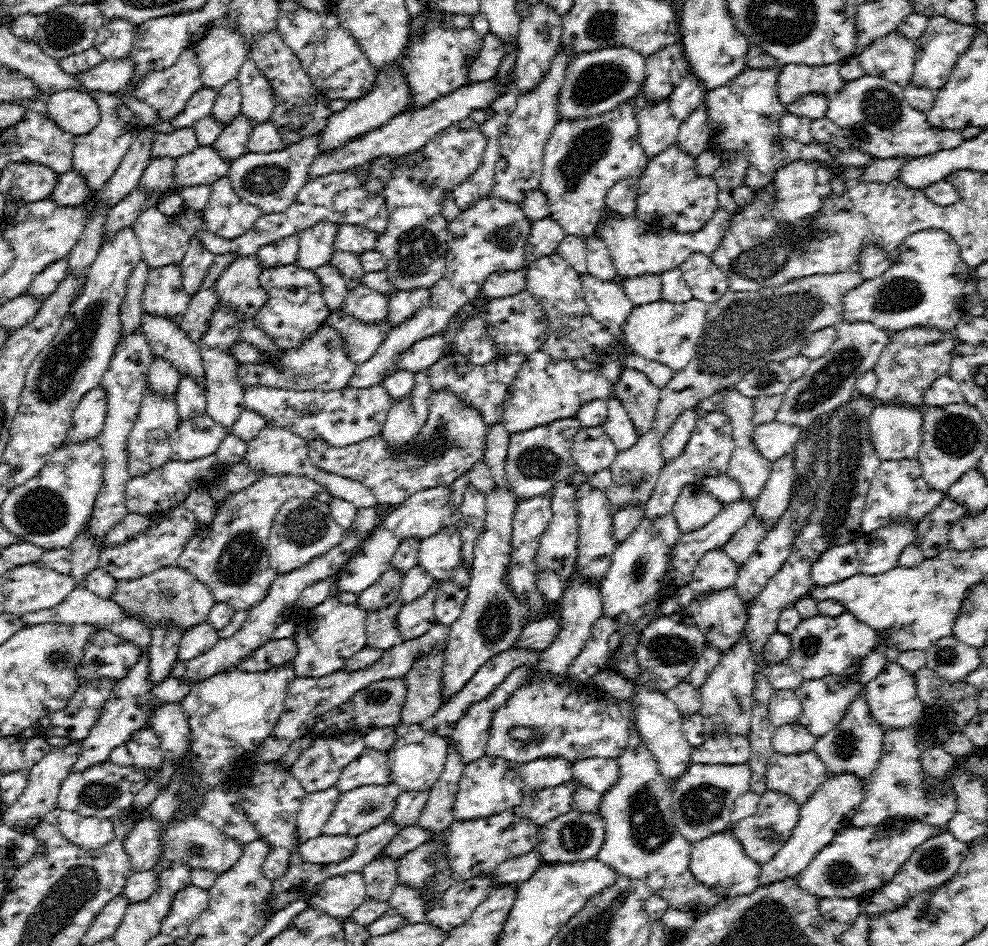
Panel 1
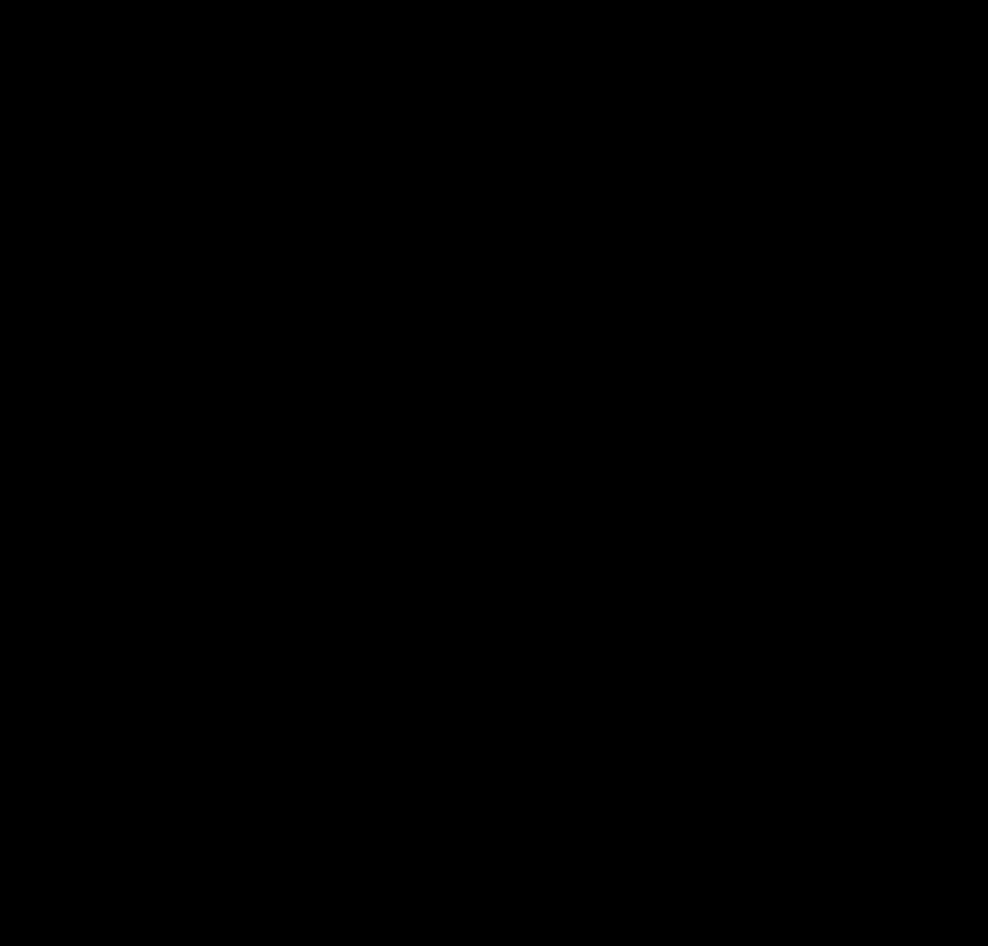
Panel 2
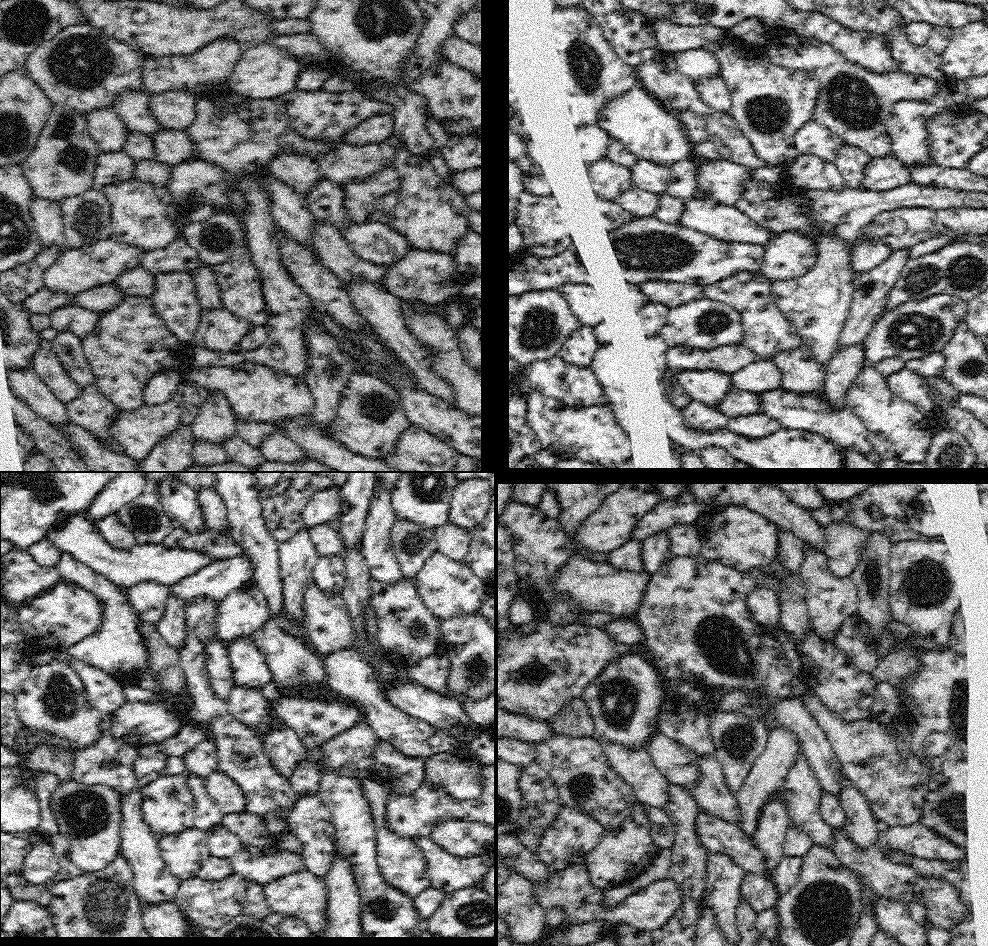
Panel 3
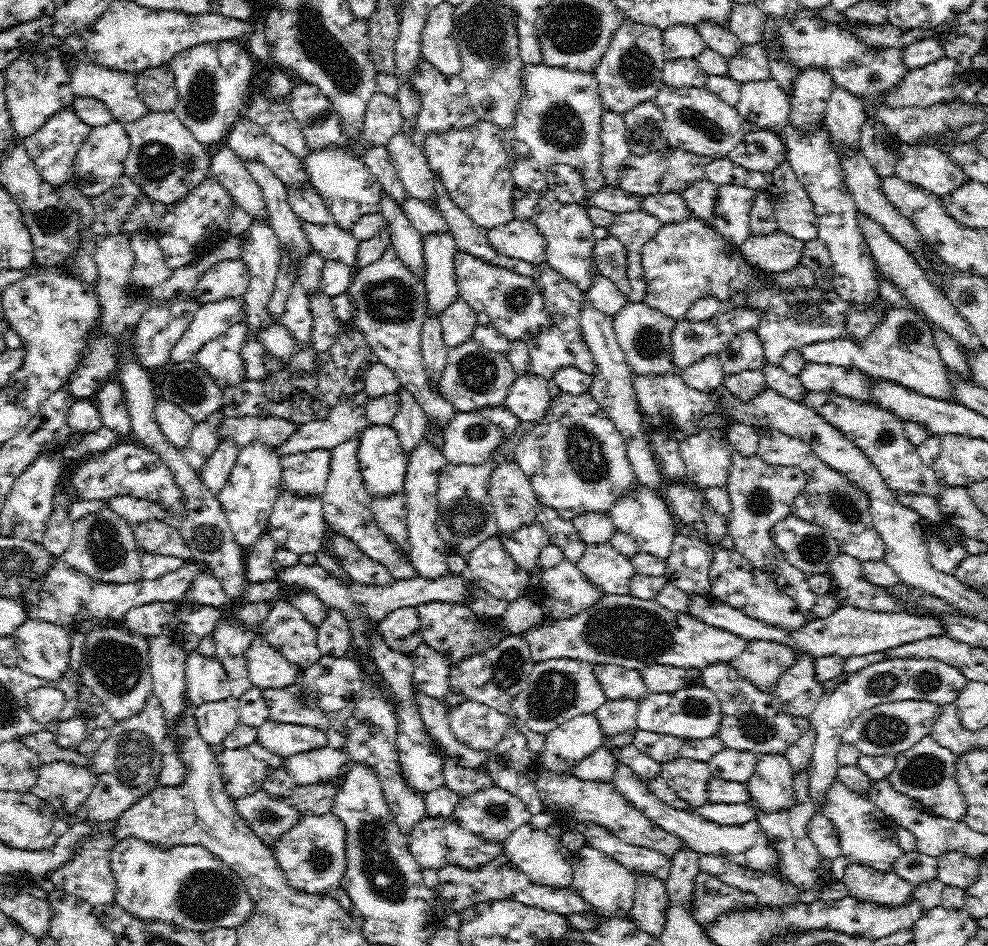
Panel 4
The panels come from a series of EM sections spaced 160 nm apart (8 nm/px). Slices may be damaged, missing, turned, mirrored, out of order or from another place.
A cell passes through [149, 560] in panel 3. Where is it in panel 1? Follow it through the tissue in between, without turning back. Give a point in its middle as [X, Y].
[830, 381]

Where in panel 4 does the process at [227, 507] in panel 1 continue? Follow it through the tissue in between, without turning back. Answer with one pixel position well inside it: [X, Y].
[760, 495]

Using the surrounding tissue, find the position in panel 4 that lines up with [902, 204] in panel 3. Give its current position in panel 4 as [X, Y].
[873, 606]

